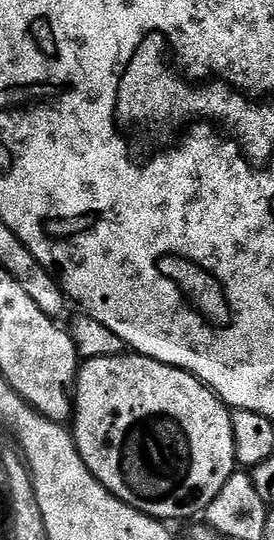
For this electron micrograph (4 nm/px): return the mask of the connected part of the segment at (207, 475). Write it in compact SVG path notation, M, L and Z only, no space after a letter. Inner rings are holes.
M123 353L116 357L96 357L87 359L79 366L78 379L74 383L74 413L72 416L72 434L74 444L84 461L86 468L95 475L107 489L120 501L129 507L136 508L140 513L150 515L159 521L170 519L190 519L193 515L201 516L206 506L216 501L216 493L224 489L228 477L232 477L236 470L234 462L234 442L232 441L231 408L227 407L205 383L194 375L182 371L179 367L164 365L160 361L150 359L146 355L137 353Z

